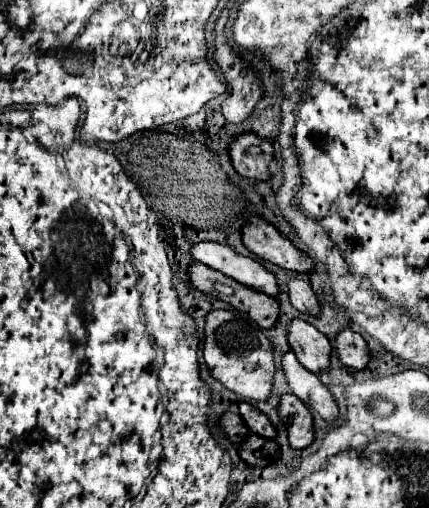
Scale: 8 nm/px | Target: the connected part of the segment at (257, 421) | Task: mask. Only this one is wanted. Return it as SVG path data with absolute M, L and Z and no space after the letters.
M240 402L238 408L240 408L242 418L244 418L246 426L250 428L250 432L254 432L254 434L258 434L262 438L276 438L276 428L268 420L268 416L264 412L260 412L254 404Z

